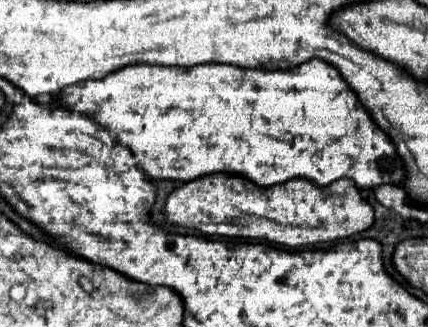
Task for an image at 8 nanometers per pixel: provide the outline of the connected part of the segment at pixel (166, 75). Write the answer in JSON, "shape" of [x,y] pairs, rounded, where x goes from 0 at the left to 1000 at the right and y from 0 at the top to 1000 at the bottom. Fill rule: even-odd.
{"shape":[[[729,177],[682,214],[565,214],[516,193],[458,199],[449,214],[421,202],[308,196],[290,214],[266,214],[234,245],[206,245],[145,287],[121,294],[159,336],[215,355],[238,385],[229,416],[178,416],[178,440],[196,471],[173,495],[257,495],[299,520],[332,520],[355,557],[421,550],[444,557],[481,532],[551,532],[589,550],[598,569],[626,575],[682,544],[715,544],[743,569],[766,569],[780,550],[818,544],[836,575],[879,575],[888,563],[935,563],[944,520],[916,428],[864,367],[832,281],[794,239],[794,220]]]}

